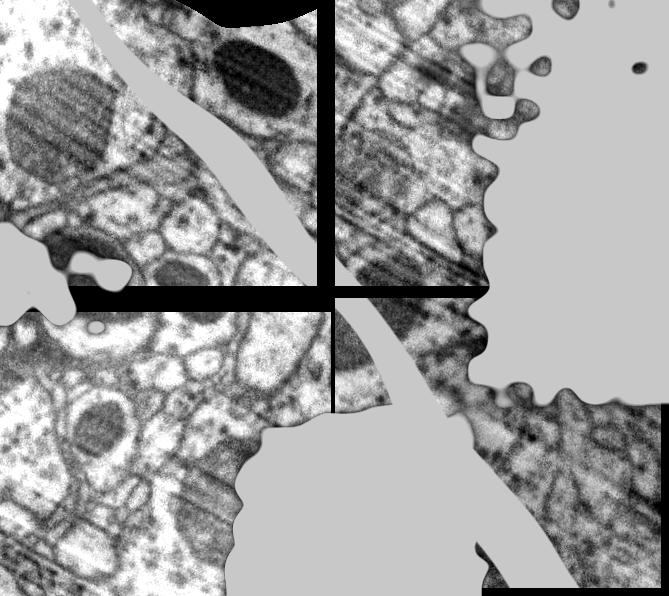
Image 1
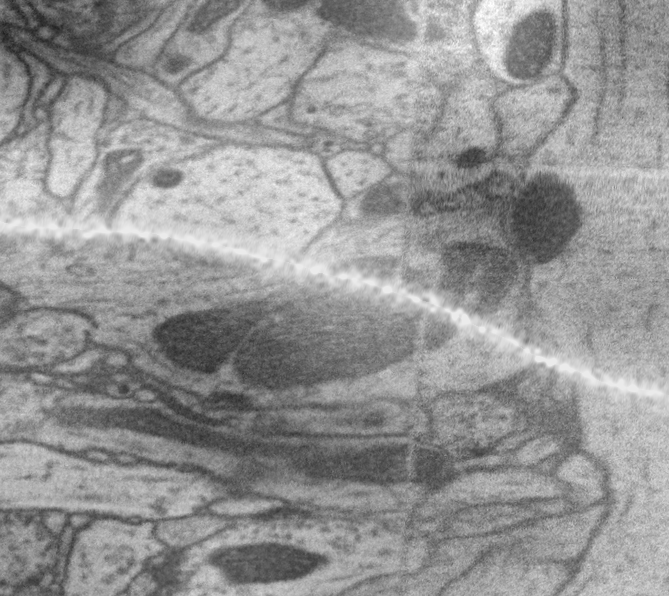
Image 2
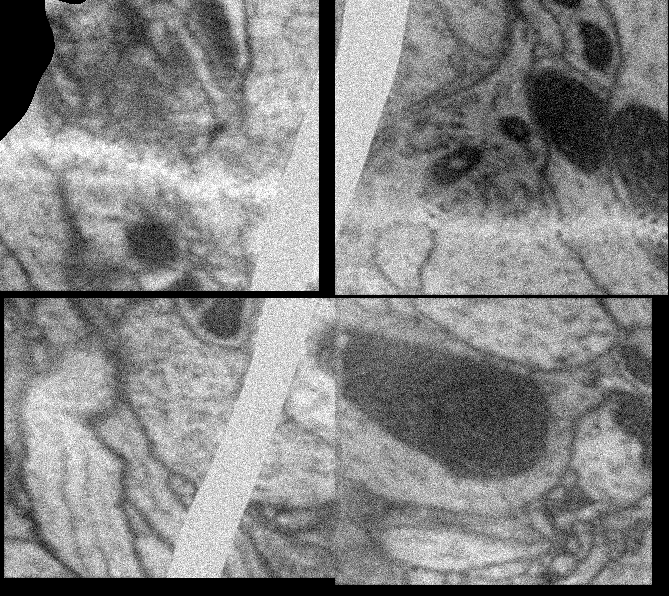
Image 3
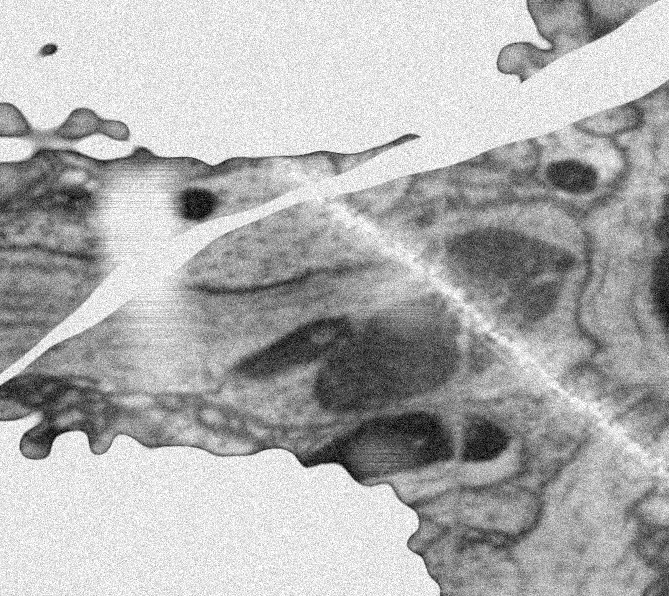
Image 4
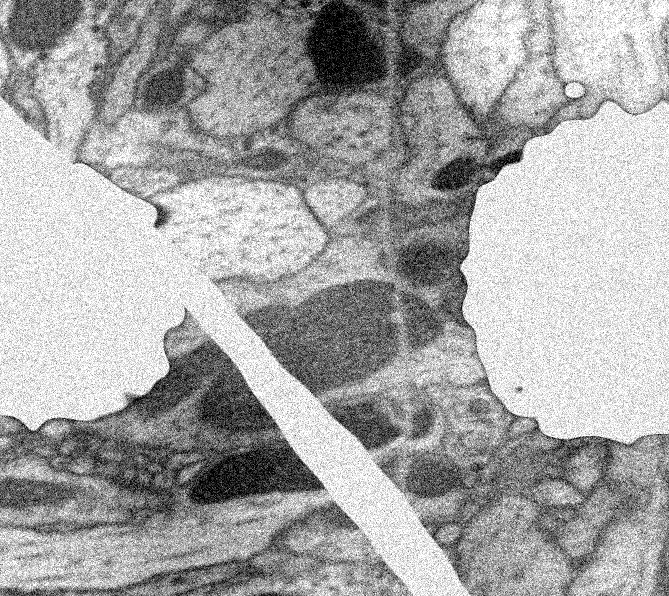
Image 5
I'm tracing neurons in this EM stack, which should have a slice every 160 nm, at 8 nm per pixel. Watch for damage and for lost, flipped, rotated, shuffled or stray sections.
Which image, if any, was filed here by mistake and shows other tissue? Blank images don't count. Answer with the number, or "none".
1

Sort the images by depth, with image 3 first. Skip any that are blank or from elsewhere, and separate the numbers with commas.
3, 2, 5, 4

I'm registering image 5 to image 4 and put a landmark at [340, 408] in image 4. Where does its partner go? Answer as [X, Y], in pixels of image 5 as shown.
[247, 413]

